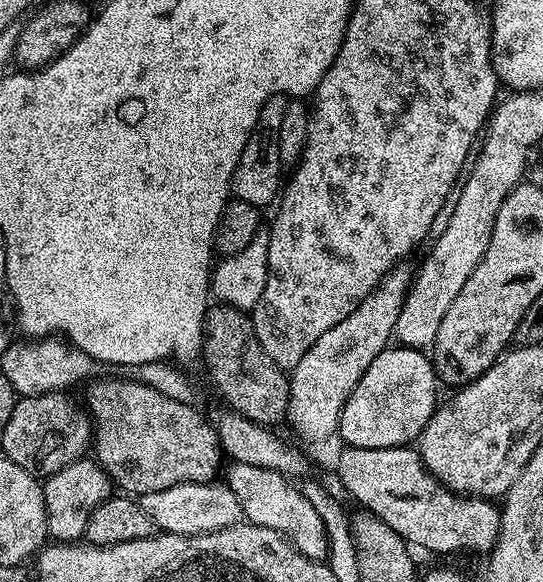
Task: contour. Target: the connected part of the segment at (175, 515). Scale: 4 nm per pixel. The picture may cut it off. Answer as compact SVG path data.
M221 480L204 483L184 483L176 487L168 487L164 491L143 493L140 504L148 519L161 532L175 533L185 537L195 537L201 533L215 533L239 524L243 520L240 503L229 486Z

